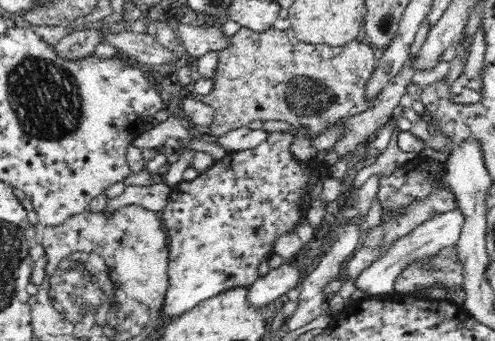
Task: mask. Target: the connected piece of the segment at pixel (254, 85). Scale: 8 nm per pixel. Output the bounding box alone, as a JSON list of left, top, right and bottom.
[192,27,381,139]

